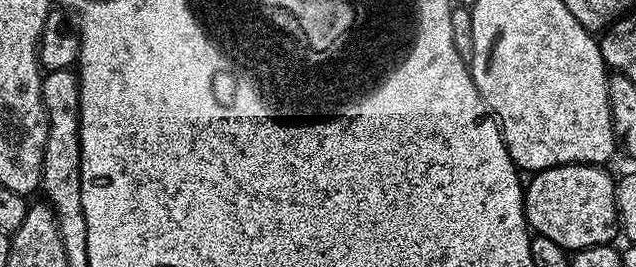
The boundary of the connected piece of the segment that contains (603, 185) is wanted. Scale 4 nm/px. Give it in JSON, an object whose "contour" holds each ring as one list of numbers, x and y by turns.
{"contour":[[569,163,559,167,549,167,543,171,533,172,524,187,524,206,526,221,534,235,548,237,548,241,556,241,565,251,583,251,586,247,604,247,619,238,620,224,618,221,618,206,616,205,615,176,606,172,605,166,596,163]]}

